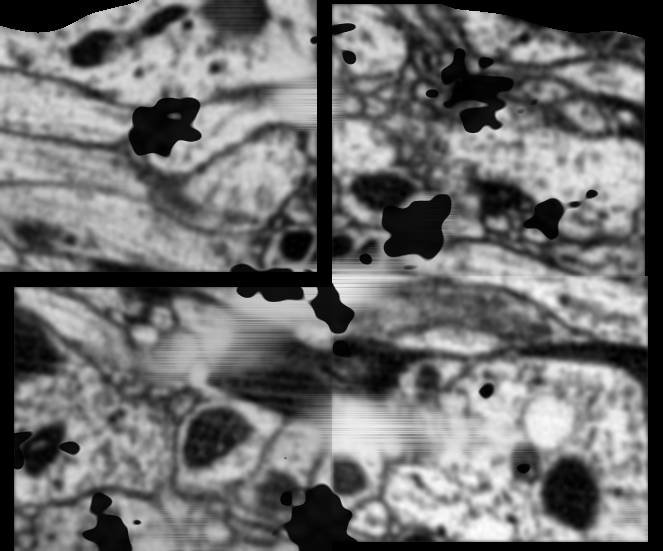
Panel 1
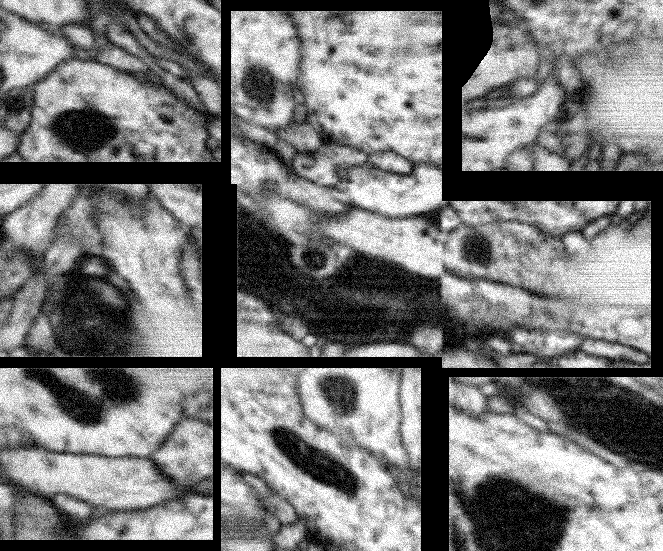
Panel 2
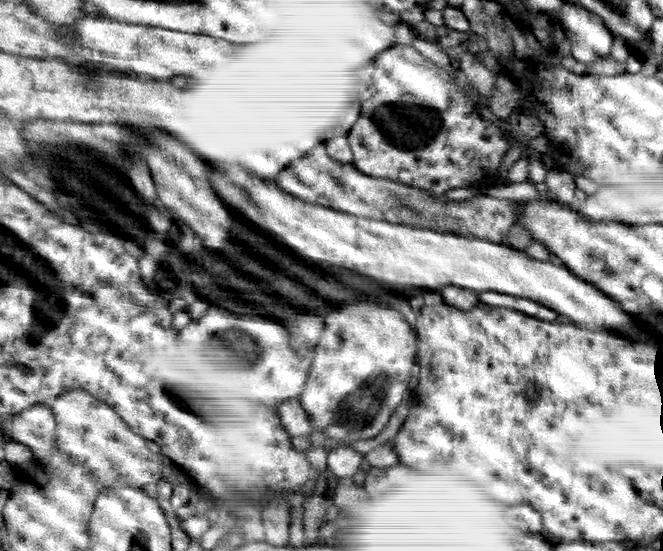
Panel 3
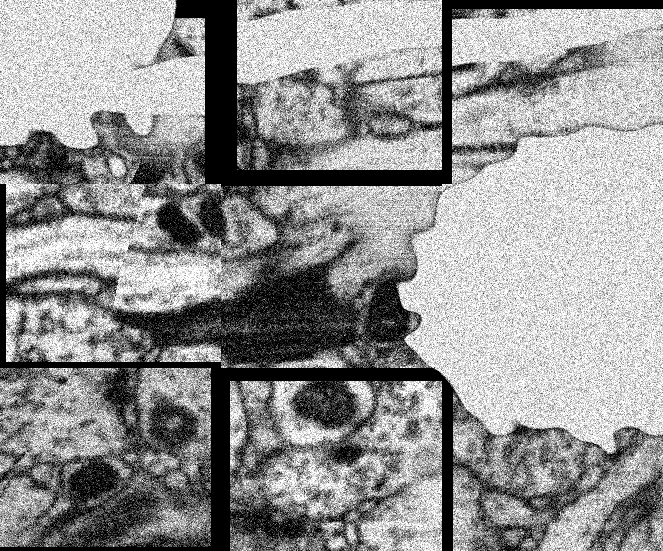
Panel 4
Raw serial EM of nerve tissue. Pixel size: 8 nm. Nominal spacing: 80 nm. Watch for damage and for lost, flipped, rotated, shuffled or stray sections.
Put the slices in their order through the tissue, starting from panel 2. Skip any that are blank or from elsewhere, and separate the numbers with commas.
2, 3, 4, 1

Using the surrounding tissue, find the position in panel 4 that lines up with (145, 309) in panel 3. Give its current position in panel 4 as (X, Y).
(399, 359)

